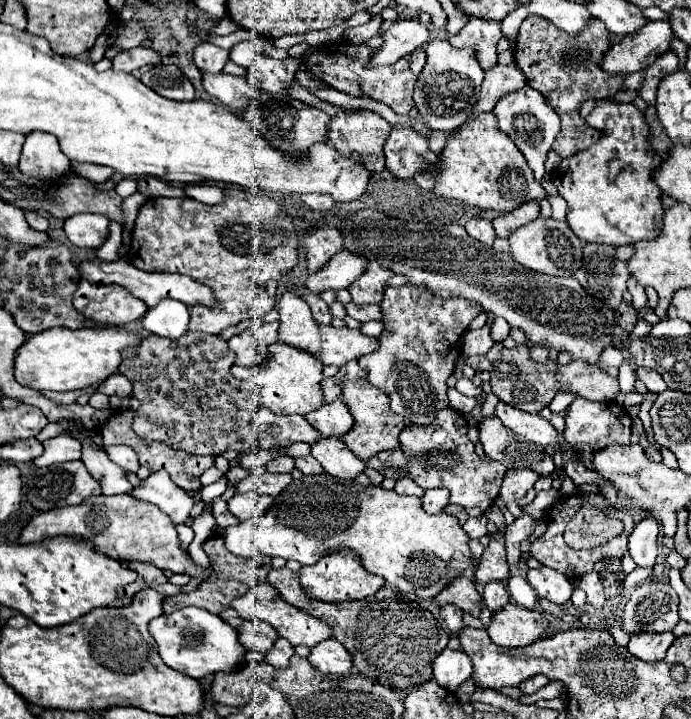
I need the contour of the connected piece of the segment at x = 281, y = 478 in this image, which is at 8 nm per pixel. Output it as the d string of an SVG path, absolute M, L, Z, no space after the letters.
M262 473L262 475L248 475L244 481L240 481L240 485L236 487L236 493L250 493L250 491L258 491L264 495L272 495L276 497L284 487L288 487L292 481L290 473Z

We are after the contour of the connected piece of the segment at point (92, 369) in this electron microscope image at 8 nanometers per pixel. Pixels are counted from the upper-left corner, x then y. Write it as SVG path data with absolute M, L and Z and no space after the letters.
M64 327L46 329L44 333L30 335L28 341L18 349L14 375L20 385L36 391L86 389L114 375L124 359L136 355L140 341L140 333L128 331L124 327L84 327L78 331Z

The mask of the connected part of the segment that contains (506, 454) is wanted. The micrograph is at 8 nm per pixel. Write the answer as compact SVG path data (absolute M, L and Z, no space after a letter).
M486 417L480 423L480 441L484 445L484 453L494 461L510 467L528 467L538 475L550 475L554 471L552 457L546 459L546 449L540 445L532 445L524 441L520 435L508 431L498 417Z

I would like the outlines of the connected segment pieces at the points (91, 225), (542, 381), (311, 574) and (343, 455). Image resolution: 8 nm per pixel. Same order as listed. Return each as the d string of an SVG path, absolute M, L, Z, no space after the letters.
M80 213L64 221L64 231L76 247L96 249L108 239L108 219L100 215Z
M494 343L494 347L484 355L464 357L470 367L476 371L490 371L492 375L492 393L498 395L500 401L514 405L516 409L528 411L528 413L540 413L544 407L550 405L550 401L556 395L556 361L548 359L546 363L536 363L530 357L528 345L518 345L514 349L506 349L502 343Z
M342 549L342 551L336 551L332 555L322 557L316 565L302 567L300 569L300 583L302 583L304 591L312 599L328 601L328 603L340 603L344 599L366 599L366 597L372 597L384 585L384 579L378 577L378 575L368 573L362 567L360 557L356 557L356 553L352 553L352 549Z
M322 437L314 445L310 445L310 455L332 475L338 479L356 479L366 463L354 457L340 437Z

